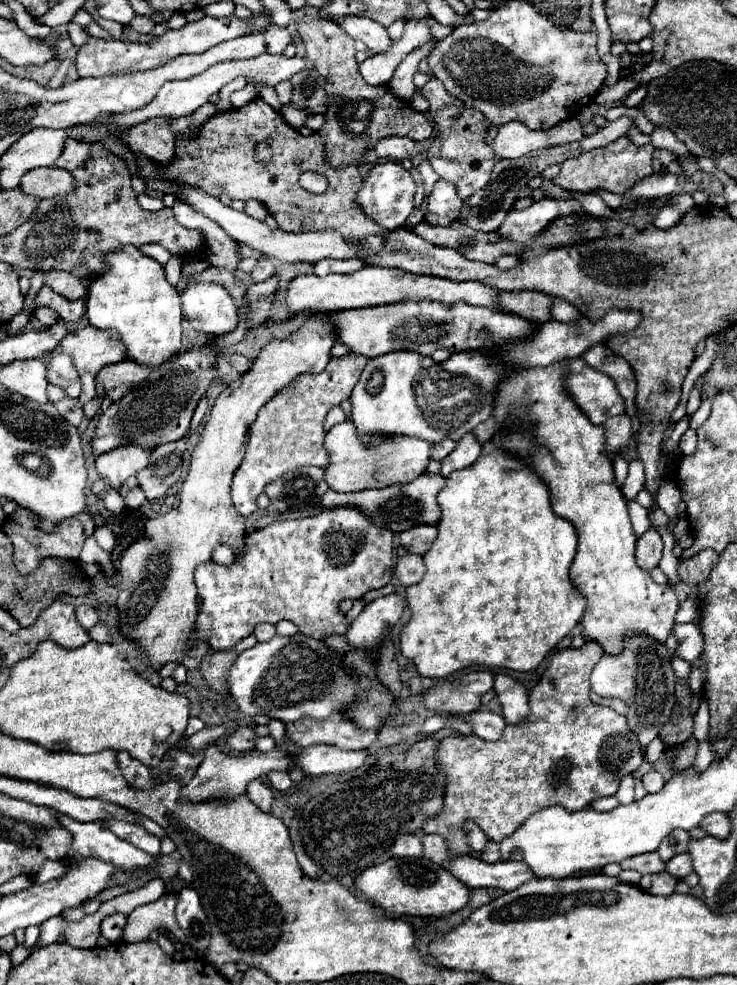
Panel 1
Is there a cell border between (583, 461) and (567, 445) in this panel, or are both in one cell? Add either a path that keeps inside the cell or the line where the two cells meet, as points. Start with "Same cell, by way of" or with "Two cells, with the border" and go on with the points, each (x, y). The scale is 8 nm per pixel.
Same cell, by way of (577, 452)

